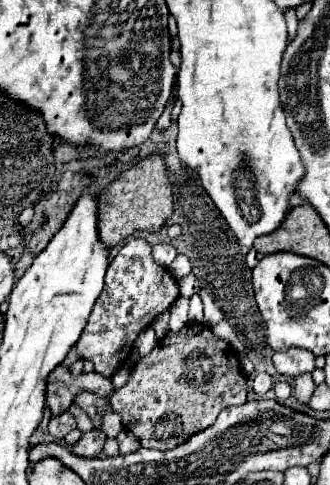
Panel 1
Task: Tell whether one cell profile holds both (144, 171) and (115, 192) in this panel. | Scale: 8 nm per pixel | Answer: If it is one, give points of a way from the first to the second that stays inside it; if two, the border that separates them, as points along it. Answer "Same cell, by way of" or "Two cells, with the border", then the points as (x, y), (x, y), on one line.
Same cell, by way of (116, 190)

